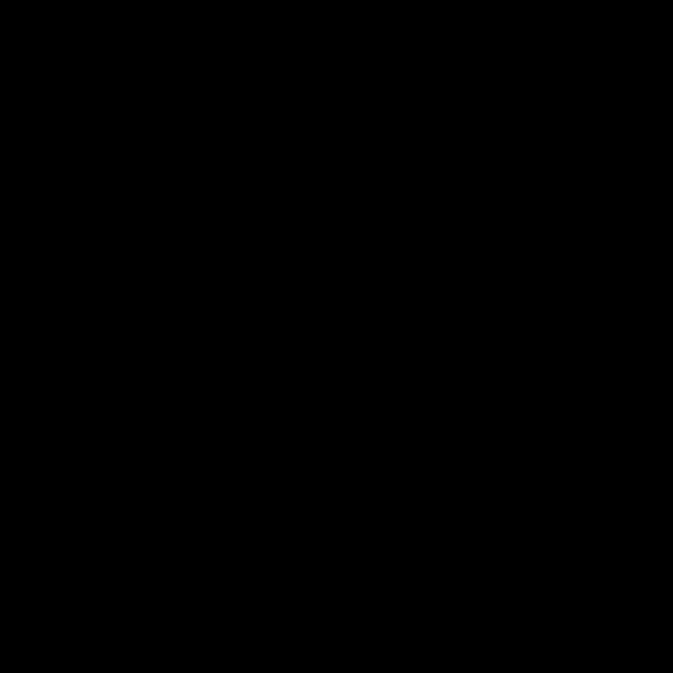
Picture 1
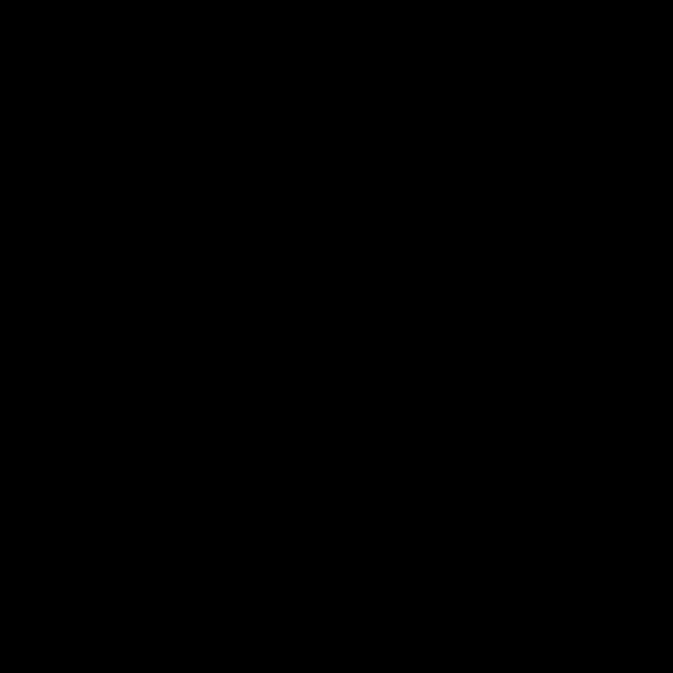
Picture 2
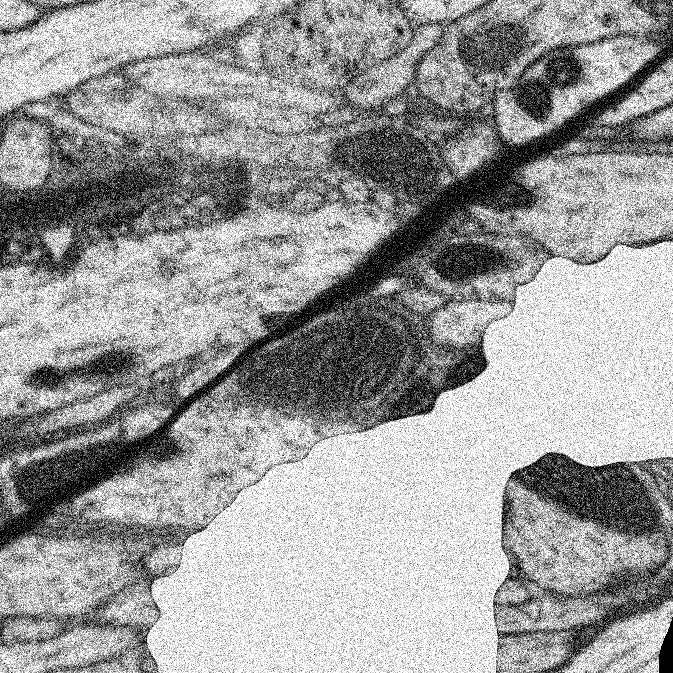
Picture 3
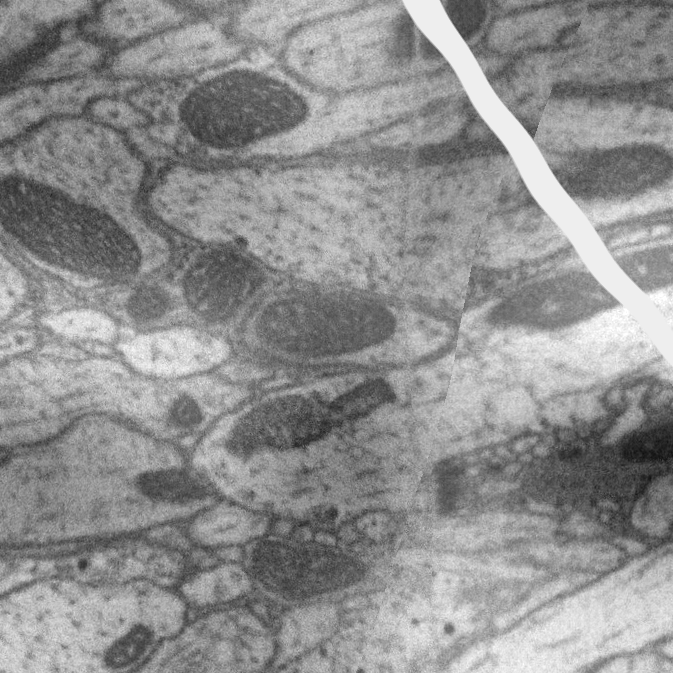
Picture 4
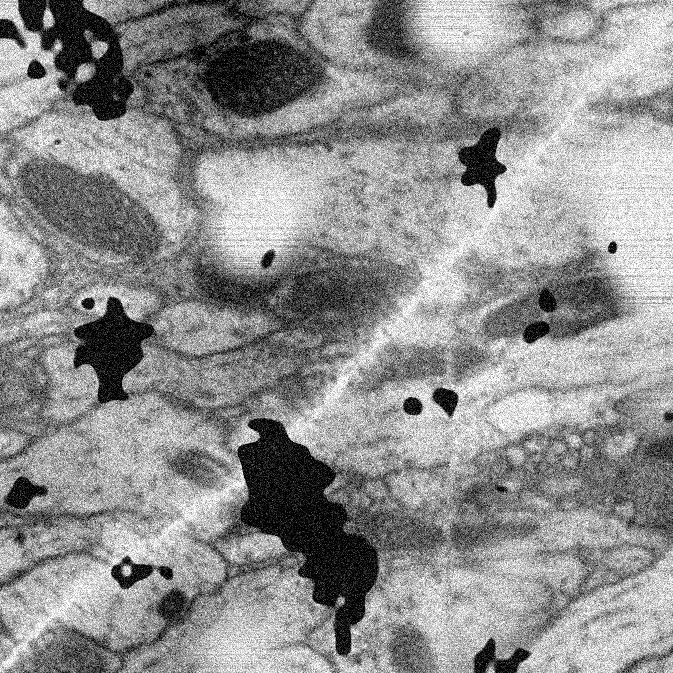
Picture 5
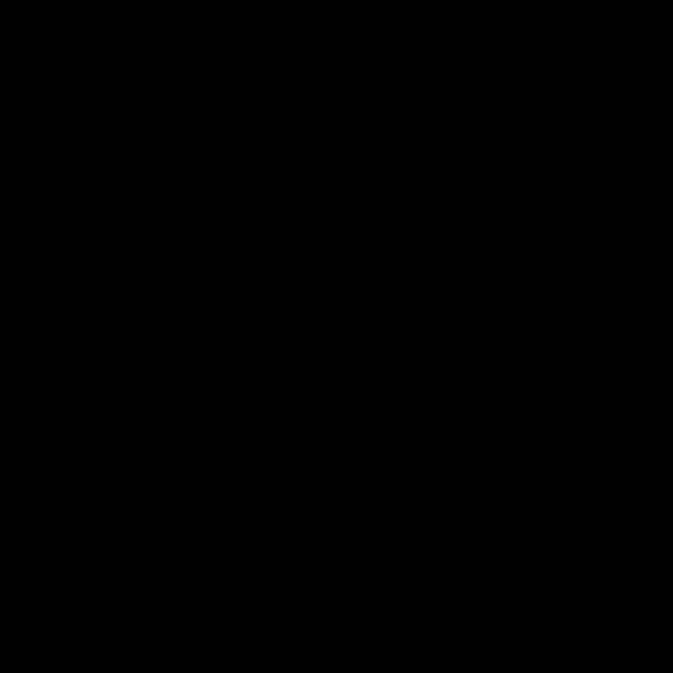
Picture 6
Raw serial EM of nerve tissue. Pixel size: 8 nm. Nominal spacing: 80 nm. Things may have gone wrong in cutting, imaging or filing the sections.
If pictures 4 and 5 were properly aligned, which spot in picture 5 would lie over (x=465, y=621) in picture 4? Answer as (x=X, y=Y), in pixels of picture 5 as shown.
(x=484, y=622)

